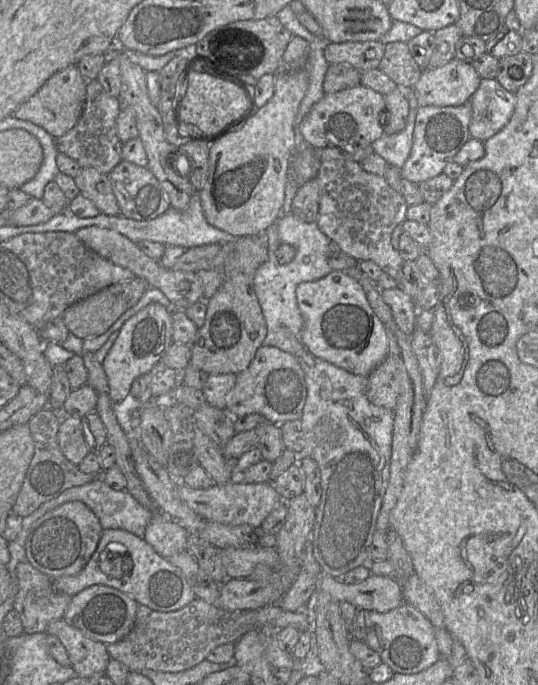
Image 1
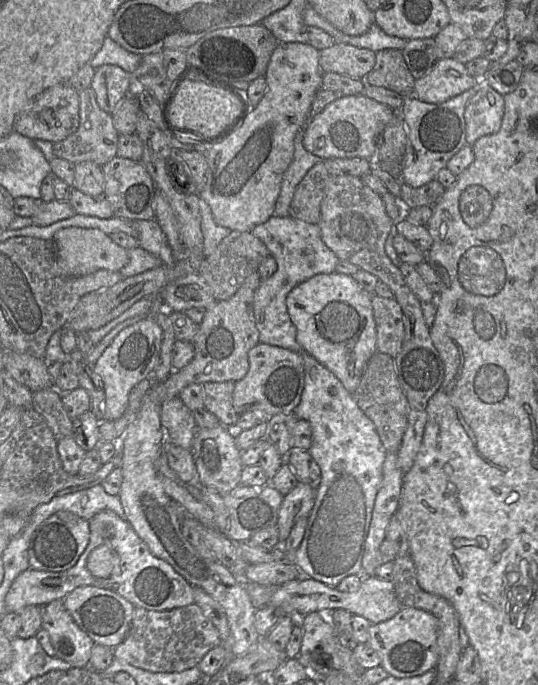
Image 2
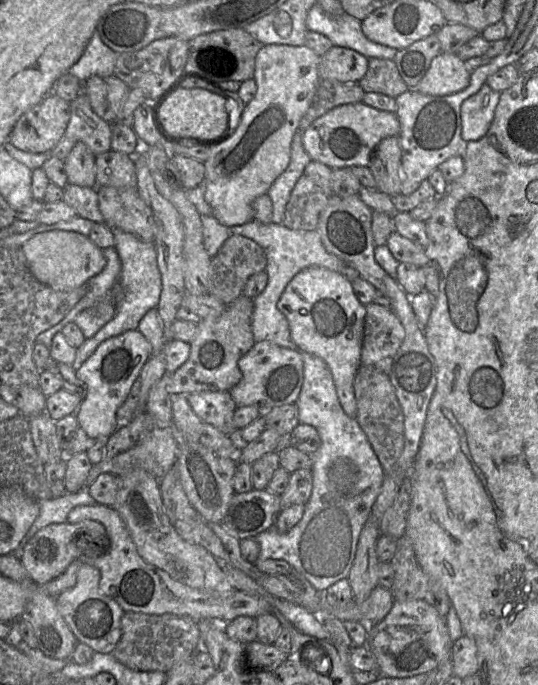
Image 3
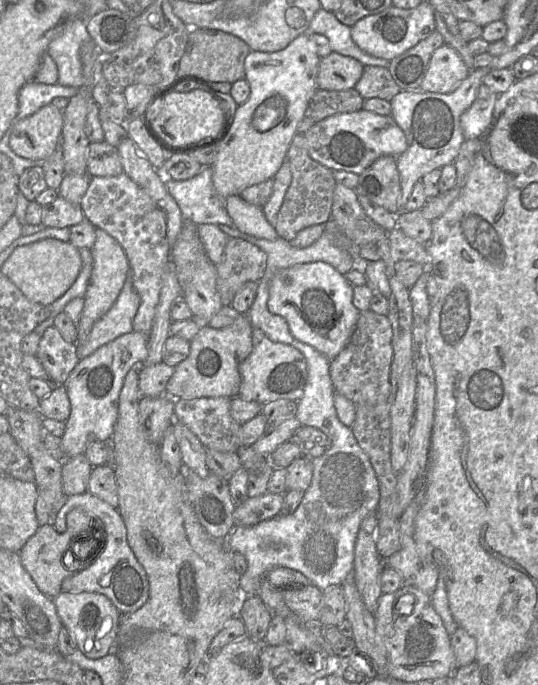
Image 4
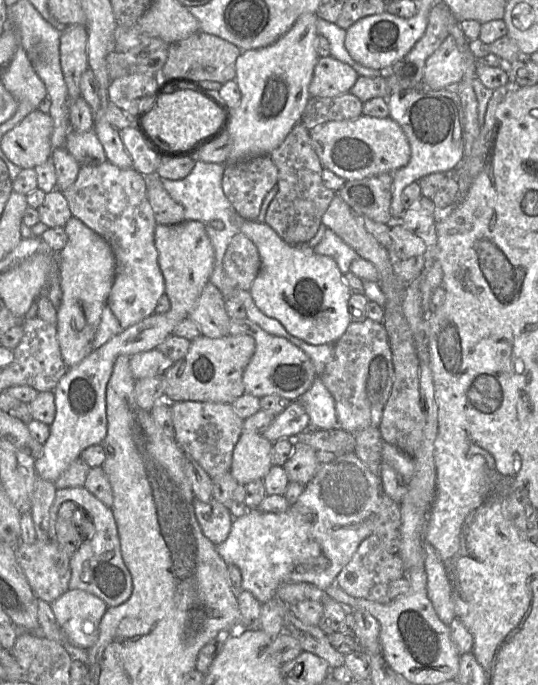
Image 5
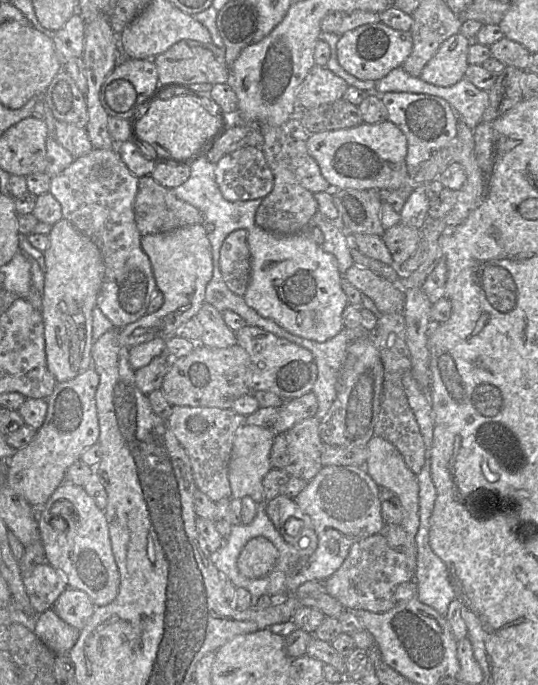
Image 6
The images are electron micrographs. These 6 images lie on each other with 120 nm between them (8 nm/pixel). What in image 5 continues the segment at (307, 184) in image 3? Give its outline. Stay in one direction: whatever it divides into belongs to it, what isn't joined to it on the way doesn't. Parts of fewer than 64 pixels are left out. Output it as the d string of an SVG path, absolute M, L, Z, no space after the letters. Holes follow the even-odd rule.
M297 123L281 145L273 150L269 156L277 168L276 184L278 191L267 209L265 223L286 243L291 245L305 244L316 234L321 225L322 216L329 207L336 192L327 189L323 185L321 173L324 168L311 145L309 131L301 124Z

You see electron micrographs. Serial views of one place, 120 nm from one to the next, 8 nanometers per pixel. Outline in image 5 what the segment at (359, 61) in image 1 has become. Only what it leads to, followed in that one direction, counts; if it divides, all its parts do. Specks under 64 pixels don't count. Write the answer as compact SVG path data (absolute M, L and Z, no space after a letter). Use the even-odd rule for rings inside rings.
M332 56L319 58L309 84L310 97L335 97L348 93L359 75L348 64Z

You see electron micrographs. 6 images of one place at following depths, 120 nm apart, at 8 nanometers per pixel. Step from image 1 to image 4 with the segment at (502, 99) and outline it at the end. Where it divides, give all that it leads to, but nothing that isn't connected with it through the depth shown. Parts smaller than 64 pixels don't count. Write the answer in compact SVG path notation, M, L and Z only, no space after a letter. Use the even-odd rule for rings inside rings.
M483 83L476 99L462 114L460 125L465 140L480 139L489 127L498 94Z

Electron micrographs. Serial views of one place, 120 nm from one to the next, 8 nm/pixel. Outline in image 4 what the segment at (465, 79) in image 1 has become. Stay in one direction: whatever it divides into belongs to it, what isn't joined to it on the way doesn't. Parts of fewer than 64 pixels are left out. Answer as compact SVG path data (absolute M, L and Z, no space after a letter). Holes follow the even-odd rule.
M444 43L431 55L420 90L432 93L452 92L467 78L469 72L458 53Z

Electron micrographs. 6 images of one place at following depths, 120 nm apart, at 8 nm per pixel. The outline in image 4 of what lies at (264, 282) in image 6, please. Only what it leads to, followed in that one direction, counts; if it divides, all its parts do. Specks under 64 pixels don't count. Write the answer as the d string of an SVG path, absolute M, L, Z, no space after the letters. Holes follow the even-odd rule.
M239 195L228 196L224 204L233 226L244 234L266 240L278 238L263 213L263 207L250 204ZM316 261L278 271L270 281L267 308L285 318L294 338L332 360L349 341L360 314L352 298L353 286L344 275L328 263Z

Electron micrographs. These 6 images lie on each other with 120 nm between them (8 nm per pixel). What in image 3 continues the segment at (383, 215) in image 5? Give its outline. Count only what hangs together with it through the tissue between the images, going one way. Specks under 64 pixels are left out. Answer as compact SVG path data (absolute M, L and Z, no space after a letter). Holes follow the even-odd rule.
M399 136L382 139L375 148L368 167L379 191L391 197L400 194L402 168Z

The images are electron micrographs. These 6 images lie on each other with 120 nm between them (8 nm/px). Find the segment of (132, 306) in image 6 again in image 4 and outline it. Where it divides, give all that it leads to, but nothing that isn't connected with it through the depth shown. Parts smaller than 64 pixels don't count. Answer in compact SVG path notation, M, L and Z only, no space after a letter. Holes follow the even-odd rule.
M124 172L116 176L91 177L80 208L86 220L112 236L123 248L130 266L130 278L140 297L133 319L133 331L149 335L160 292L163 273L170 261L166 219L150 196Z

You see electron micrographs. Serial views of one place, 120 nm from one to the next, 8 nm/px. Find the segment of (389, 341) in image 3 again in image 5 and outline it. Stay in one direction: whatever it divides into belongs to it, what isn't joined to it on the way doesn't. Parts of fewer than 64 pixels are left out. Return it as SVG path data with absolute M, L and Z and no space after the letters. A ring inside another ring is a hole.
M369 318L362 322L350 322L344 334L334 343L333 357L322 372L321 379L334 398L340 429L354 434L368 427L379 427L393 385L392 354L383 323Z

